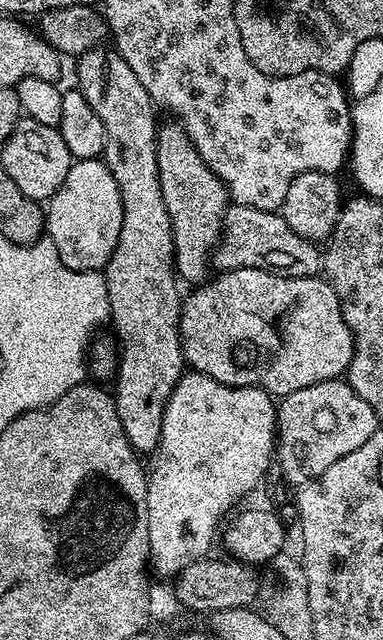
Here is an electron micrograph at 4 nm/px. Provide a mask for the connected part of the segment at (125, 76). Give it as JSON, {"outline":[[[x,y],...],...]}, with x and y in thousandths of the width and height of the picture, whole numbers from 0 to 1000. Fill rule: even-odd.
{"outline":[[[264,70],[206,88],[198,105],[204,139],[235,158],[245,177],[266,183],[266,202],[277,208],[269,252],[298,270],[308,283],[308,302],[319,308],[319,364],[308,364],[308,383],[272,416],[266,425],[277,452],[287,464],[287,511],[303,522],[308,538],[308,566],[298,588],[298,622],[319,670],[334,684],[334,694],[358,708],[405,706],[418,694],[423,645],[454,602],[465,602],[470,588],[486,578],[480,553],[470,544],[470,483],[475,455],[460,450],[460,397],[454,395],[454,364],[444,352],[444,333],[433,333],[433,314],[423,314],[423,289],[413,283],[413,245],[407,244],[407,206],[413,203],[410,169],[392,145],[371,139],[371,127],[350,120],[350,108],[298,77],[279,80]]]}

